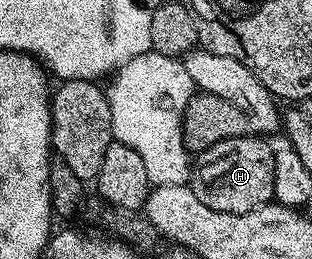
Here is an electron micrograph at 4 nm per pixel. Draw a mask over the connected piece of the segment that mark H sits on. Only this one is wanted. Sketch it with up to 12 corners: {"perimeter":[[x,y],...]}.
{"perimeter":[[254,133],[197,152],[188,185],[239,215],[273,200],[274,148]]}

